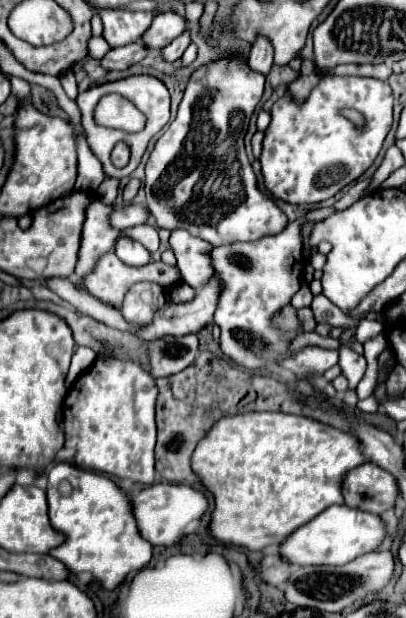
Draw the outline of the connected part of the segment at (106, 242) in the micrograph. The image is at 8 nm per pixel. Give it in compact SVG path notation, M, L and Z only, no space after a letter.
M96 201L94 207L90 207L86 211L82 251L80 251L76 271L74 271L76 285L80 285L84 291L86 291L86 287L80 283L80 279L84 275L88 275L88 271L92 271L92 267L96 267L96 259L100 259L100 255L104 255L104 251L110 251L116 237L120 235L120 231L110 225L112 211L114 211L114 205L104 205L102 201Z

